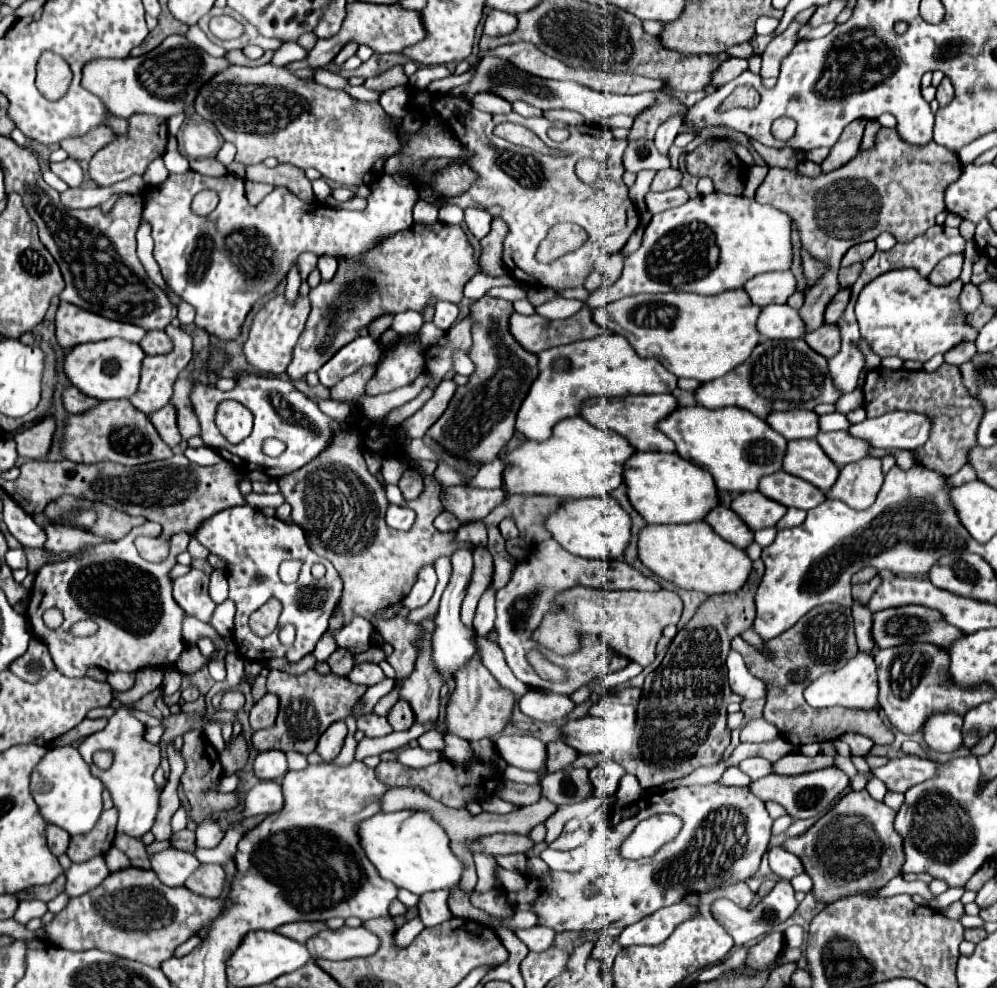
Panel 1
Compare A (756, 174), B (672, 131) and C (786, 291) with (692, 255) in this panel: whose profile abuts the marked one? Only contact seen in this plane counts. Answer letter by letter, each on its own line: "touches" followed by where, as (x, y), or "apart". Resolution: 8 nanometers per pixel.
A: touches (747, 197)
B: apart
C: touches (762, 273)

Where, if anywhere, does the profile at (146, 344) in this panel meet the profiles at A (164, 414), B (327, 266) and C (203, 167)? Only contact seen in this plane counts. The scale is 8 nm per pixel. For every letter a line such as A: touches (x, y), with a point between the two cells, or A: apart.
A: apart
B: apart
C: apart

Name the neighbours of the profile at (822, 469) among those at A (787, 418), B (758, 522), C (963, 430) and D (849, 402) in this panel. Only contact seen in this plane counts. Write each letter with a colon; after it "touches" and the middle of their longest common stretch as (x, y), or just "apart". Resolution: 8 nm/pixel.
A: touches (801, 438)
B: apart
C: apart
D: apart

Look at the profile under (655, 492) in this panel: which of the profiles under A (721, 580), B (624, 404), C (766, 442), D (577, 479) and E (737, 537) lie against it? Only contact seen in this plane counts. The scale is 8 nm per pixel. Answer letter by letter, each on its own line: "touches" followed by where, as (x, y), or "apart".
A: touches (674, 523)
B: touches (656, 451)
C: touches (700, 468)
D: touches (624, 465)
E: touches (709, 510)

